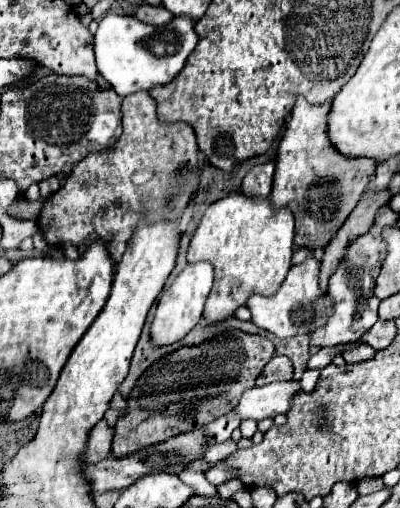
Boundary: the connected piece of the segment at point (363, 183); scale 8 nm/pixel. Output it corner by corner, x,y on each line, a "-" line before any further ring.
297,97
279,143
271,191
275,207
289,207
293,215
297,215
295,241
299,247
309,249
323,247
335,237
339,227
355,209
377,167
377,163
369,157
347,157
335,149
327,133
327,115
327,105
311,105
305,97

